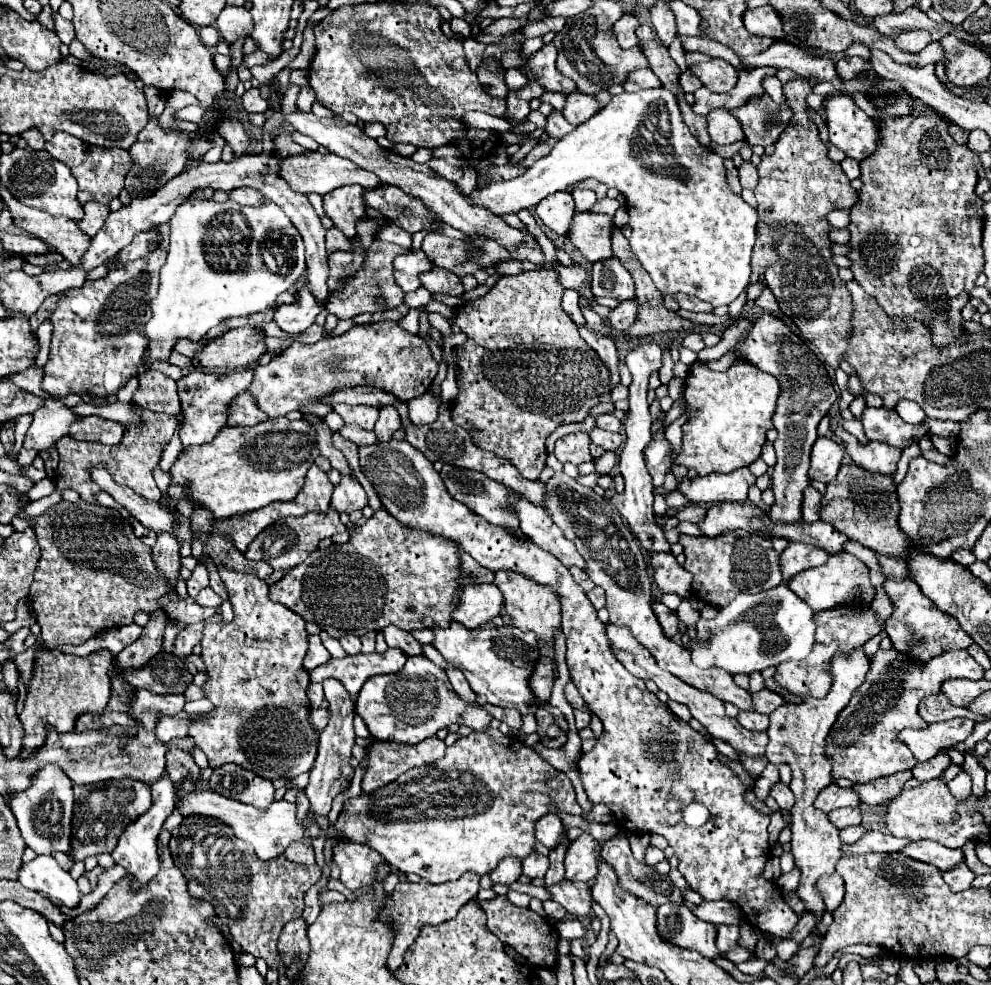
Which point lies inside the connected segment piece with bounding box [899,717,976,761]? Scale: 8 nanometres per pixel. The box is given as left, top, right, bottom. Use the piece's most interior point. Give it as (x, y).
(924, 743)

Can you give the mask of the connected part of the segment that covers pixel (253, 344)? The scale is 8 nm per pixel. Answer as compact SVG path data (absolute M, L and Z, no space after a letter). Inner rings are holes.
M245 325L229 329L225 335L209 341L207 347L193 357L193 363L201 367L245 369L255 365L265 351L265 333L253 325Z

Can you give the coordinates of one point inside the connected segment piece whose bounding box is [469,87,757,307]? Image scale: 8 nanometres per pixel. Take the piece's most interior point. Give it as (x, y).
(692, 234)

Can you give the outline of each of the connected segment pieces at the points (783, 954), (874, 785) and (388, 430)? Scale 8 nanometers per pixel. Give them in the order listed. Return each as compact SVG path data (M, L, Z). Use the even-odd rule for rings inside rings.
M783 939L776 947L776 956L781 960L789 960L799 950L799 944L789 939Z
M901 771L897 775L875 779L871 783L853 785L853 789L861 795L861 801L865 801L869 805L879 805L879 803L885 803L885 801L891 801L893 797L897 797L909 779L913 779L913 773Z
M393 405L379 409L379 419L375 425L375 433L377 433L379 441L389 441L391 435L399 429L399 425L401 425L401 419L399 419L399 413Z

